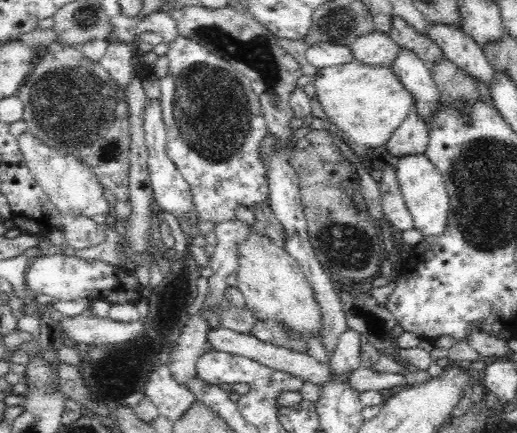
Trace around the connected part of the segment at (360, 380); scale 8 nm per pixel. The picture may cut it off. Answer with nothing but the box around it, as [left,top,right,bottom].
[348,366,406,392]

